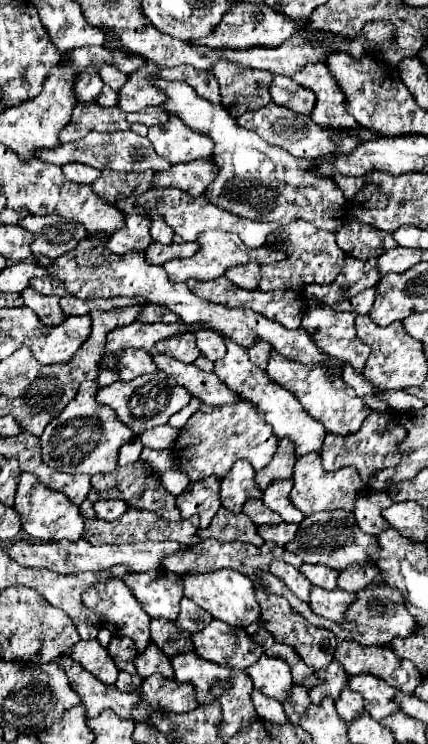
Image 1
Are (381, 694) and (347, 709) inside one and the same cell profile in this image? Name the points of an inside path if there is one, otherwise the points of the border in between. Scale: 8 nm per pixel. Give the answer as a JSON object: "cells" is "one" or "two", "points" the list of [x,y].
{"cells":"two","points":[[347,685],[349,685],[351,691],[359,692],[363,696],[363,711]]}

